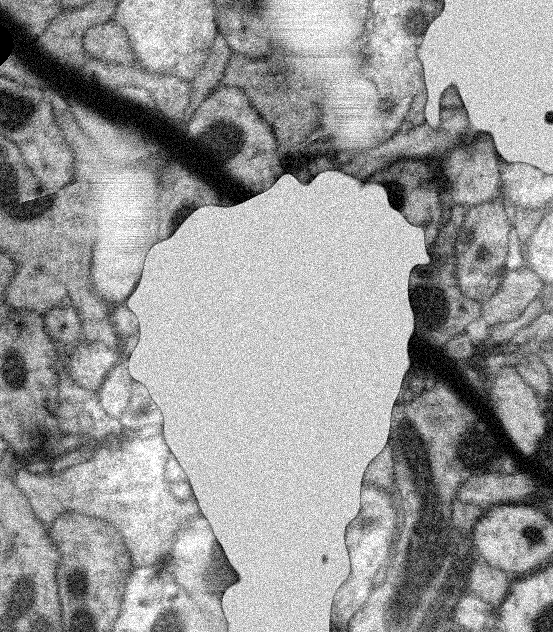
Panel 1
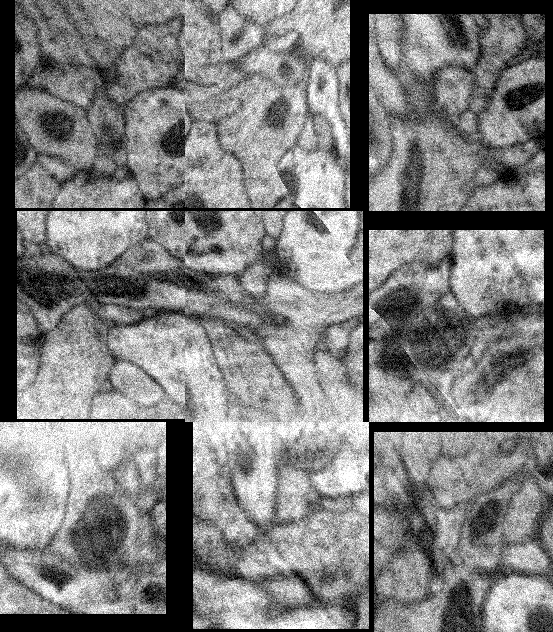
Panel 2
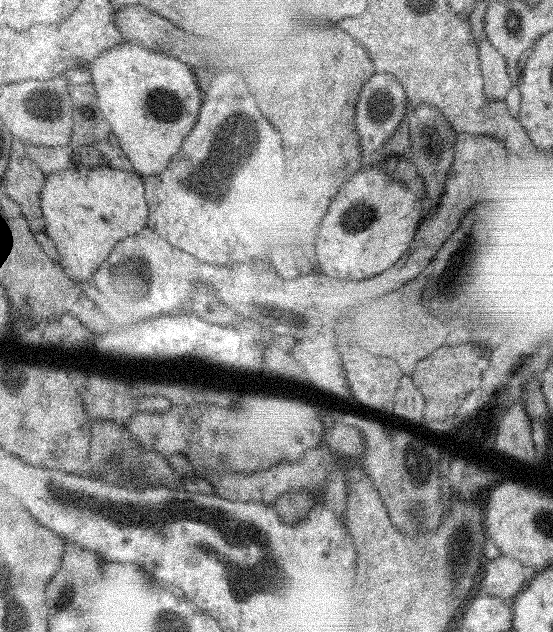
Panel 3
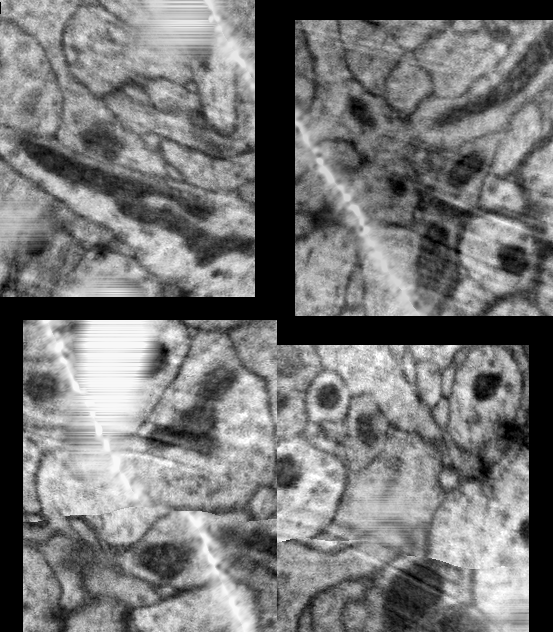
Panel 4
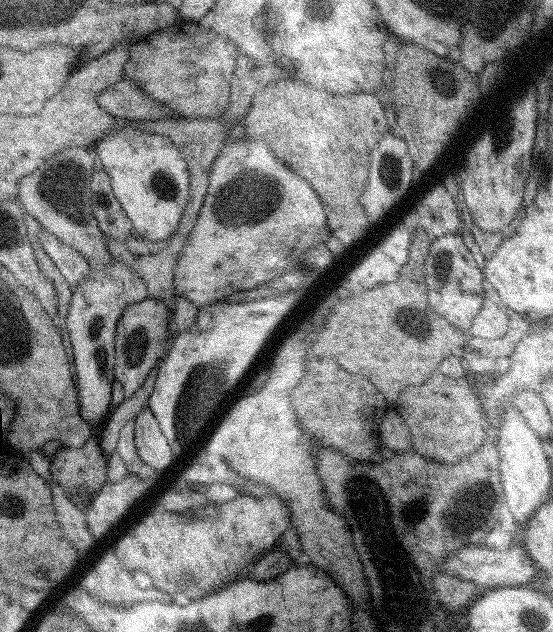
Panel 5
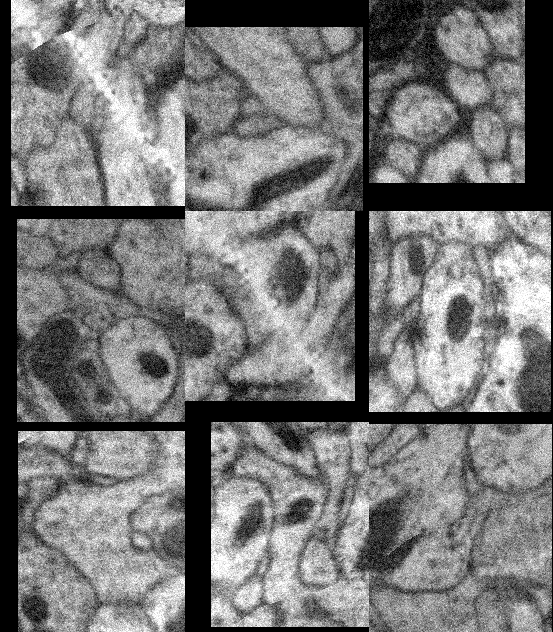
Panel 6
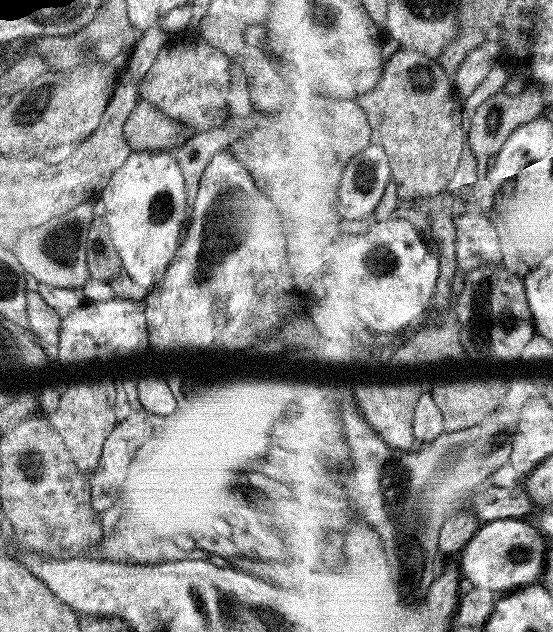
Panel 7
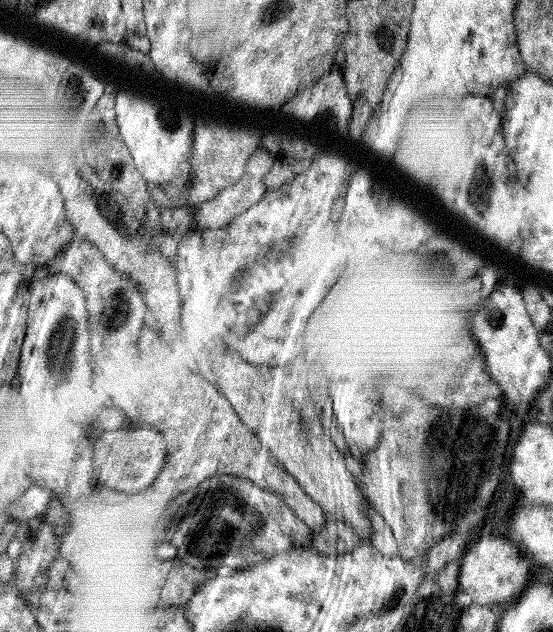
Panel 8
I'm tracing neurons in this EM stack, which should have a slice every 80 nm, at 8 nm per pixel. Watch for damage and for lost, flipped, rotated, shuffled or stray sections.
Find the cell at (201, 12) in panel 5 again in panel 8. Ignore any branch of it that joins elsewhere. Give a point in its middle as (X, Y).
(165, 0)

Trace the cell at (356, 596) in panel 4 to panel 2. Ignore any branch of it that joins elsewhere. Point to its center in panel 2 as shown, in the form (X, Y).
(338, 333)

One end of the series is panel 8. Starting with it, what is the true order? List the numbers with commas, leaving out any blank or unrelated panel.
8, 6, 1, 5, 7, 3, 4, 2

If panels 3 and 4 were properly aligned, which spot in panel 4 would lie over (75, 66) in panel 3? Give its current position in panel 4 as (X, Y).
(70, 330)

